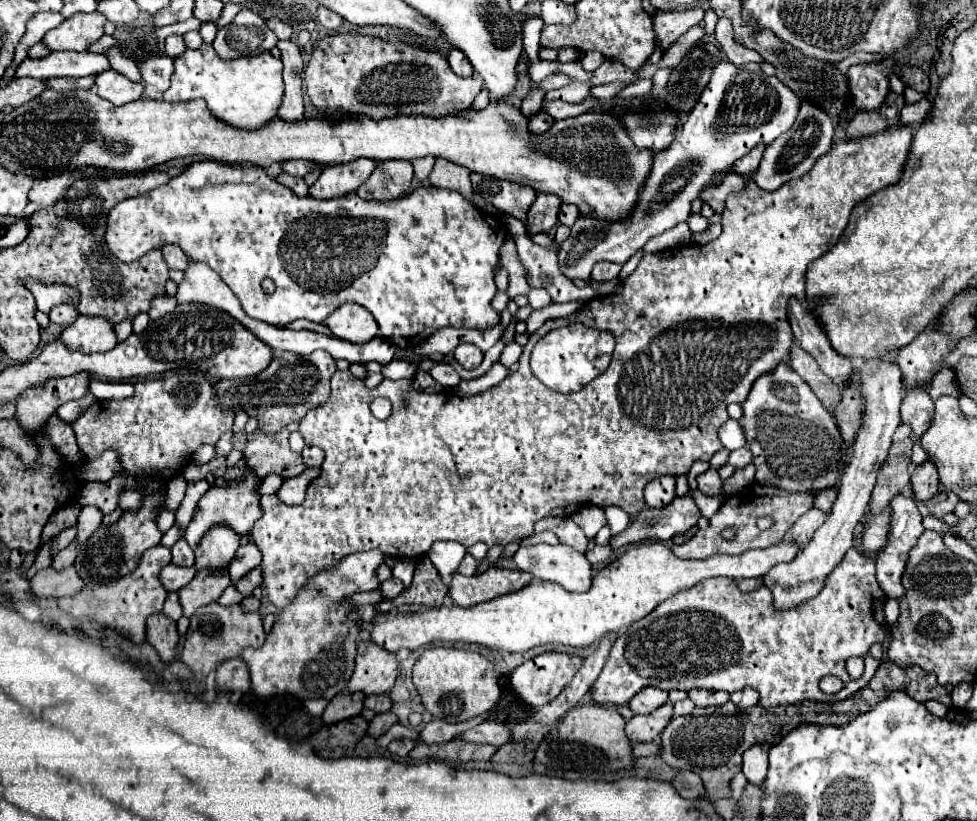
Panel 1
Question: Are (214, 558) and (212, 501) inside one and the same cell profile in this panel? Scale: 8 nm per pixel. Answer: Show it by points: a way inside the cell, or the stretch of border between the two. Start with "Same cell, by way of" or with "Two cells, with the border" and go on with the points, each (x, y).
Two cells, with the border (194, 549), (201, 542), (205, 532), (217, 524), (230, 526), (237, 534), (241, 535)

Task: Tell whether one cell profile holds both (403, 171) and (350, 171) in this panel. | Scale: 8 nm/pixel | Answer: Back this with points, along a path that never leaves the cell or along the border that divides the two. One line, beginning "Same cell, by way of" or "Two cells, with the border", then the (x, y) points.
Two cells, with the border (356, 192), (357, 188), (359, 188), (359, 186), (361, 186), (363, 182), (366, 182), (366, 179), (369, 179), (369, 176), (376, 170), (378, 161)

